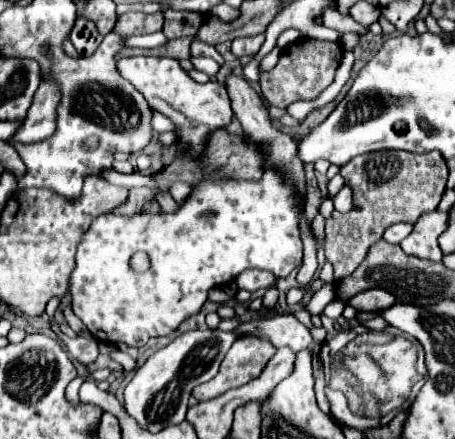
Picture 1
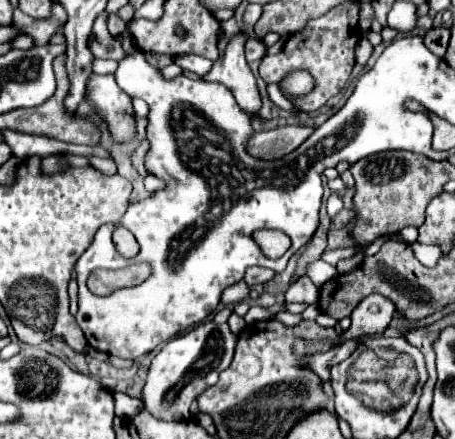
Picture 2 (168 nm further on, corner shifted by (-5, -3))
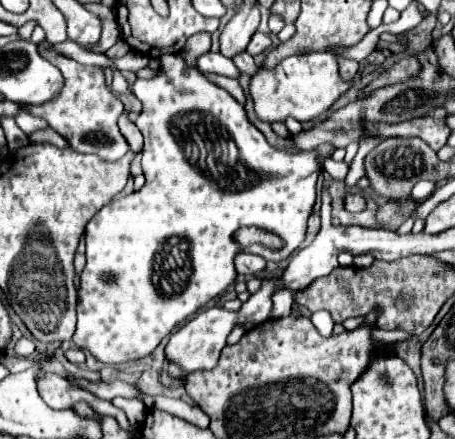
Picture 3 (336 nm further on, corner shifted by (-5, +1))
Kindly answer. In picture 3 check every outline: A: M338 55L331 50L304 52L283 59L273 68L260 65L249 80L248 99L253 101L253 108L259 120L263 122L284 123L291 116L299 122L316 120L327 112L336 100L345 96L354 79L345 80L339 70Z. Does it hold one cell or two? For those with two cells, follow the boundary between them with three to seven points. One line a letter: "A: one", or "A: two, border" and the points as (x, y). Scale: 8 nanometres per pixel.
A: one

